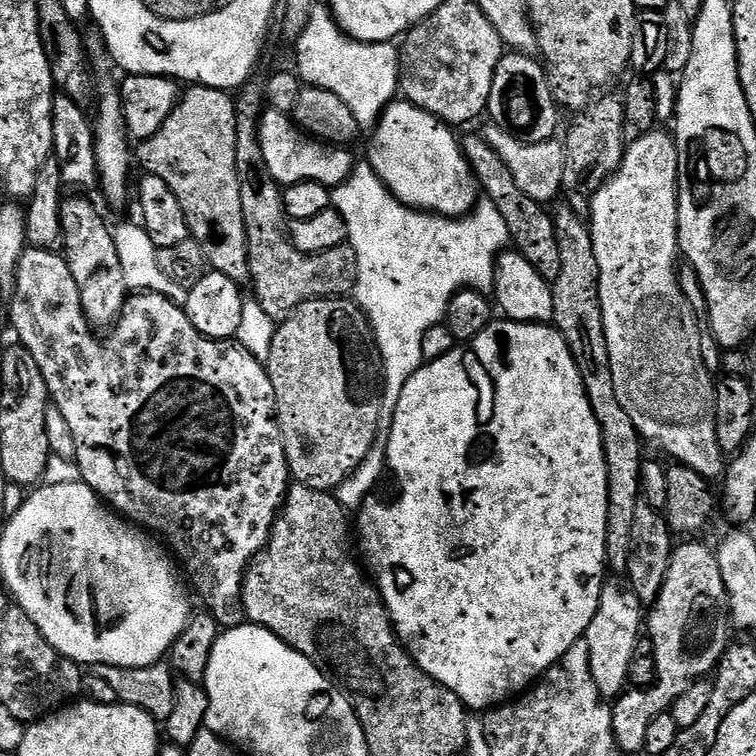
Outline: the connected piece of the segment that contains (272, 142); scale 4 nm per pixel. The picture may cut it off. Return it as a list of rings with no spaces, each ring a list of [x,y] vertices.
[[[265,111],[260,118],[260,145],[266,158],[268,175],[280,186],[297,184],[298,182],[318,182],[325,184],[329,190],[343,184],[352,173],[354,159],[349,149],[335,144],[326,144],[301,130],[285,113]]]

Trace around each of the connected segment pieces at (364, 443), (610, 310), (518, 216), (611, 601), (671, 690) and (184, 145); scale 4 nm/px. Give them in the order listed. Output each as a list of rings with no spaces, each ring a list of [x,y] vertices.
[[[329,298],[327,300],[308,300],[301,304],[287,320],[277,327],[270,354],[266,361],[268,377],[274,386],[276,399],[276,421],[280,424],[280,437],[286,450],[288,470],[291,479],[297,484],[305,484],[314,490],[332,492],[340,487],[342,481],[350,478],[356,472],[356,467],[366,458],[373,445],[378,442],[376,430],[381,429],[380,413],[384,399],[384,364],[380,361],[380,351],[376,345],[376,336],[368,321],[368,315],[361,310],[360,305],[352,298]]]
[[[653,130],[629,143],[620,169],[596,191],[590,209],[594,258],[598,258],[602,322],[606,326],[606,350],[610,350],[614,394],[618,394],[618,402],[622,402],[622,410],[630,414],[630,422],[634,422],[649,445],[657,444],[675,463],[690,466],[690,470],[698,470],[708,481],[716,482],[724,475],[726,453],[718,446],[714,414],[716,380],[704,365],[702,325],[694,318],[694,310],[690,310],[690,302],[686,302],[680,285],[679,201],[675,139],[669,133],[667,136],[660,130]]]
[[[483,135],[463,137],[462,151],[469,164],[472,165],[472,173],[476,175],[476,181],[480,184],[483,195],[498,206],[498,214],[502,214],[502,222],[506,222],[506,230],[514,245],[515,251],[520,252],[522,258],[526,258],[538,274],[549,282],[558,278],[558,270],[562,268],[562,261],[558,255],[558,238],[552,221],[553,213],[538,203],[530,194],[525,194],[514,182],[514,174],[510,174],[510,166],[498,156],[498,151],[487,144]]]
[[[605,583],[598,598],[598,610],[594,610],[594,622],[590,622],[586,633],[590,670],[594,674],[598,690],[606,698],[619,697],[625,691],[630,658],[634,656],[634,650],[642,640],[642,605],[631,588],[620,584]]]
[[[680,542],[673,547],[670,566],[662,582],[656,600],[650,605],[646,616],[646,636],[652,645],[656,678],[643,690],[628,690],[612,704],[612,725],[614,738],[626,754],[643,753],[646,746],[646,726],[658,718],[658,714],[669,711],[675,701],[686,693],[687,688],[698,680],[705,679],[719,665],[724,651],[730,643],[730,617],[726,582],[722,582],[722,570],[718,570],[716,553],[711,547],[696,542]]]
[[[194,84],[183,89],[180,103],[174,106],[174,110],[170,114],[170,118],[166,118],[166,122],[162,122],[162,130],[158,130],[158,134],[154,134],[154,138],[139,141],[134,148],[134,160],[137,165],[139,163],[144,167],[143,171],[150,176],[162,178],[162,182],[166,182],[166,186],[170,186],[170,191],[174,194],[174,198],[178,198],[178,206],[182,206],[182,214],[186,214],[186,226],[191,239],[198,242],[198,246],[202,246],[202,254],[208,259],[208,267],[218,274],[226,274],[226,278],[230,278],[230,282],[241,286],[247,285],[251,281],[250,266],[248,265],[248,239],[246,238],[246,222],[242,218],[242,190],[238,186],[238,162],[236,161],[236,101],[231,91],[223,88],[208,88],[204,84]]]

